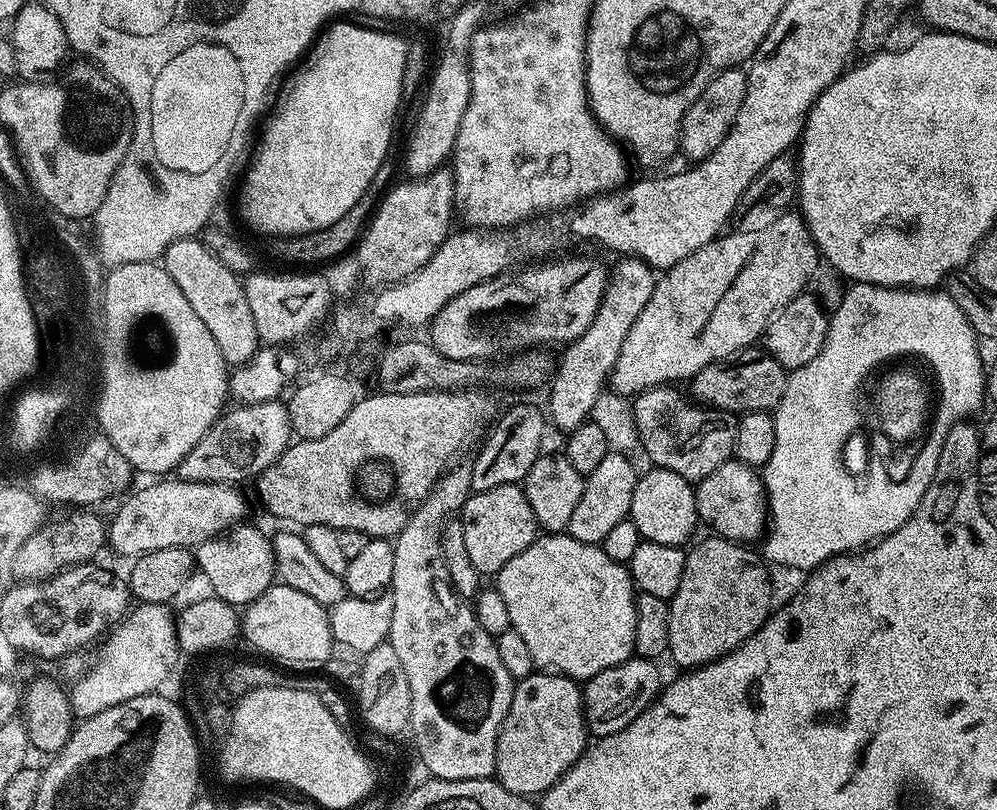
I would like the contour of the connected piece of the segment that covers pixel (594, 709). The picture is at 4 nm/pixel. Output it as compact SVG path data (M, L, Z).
M633 658L594 674L583 685L584 717L593 737L609 736L634 722L662 691L657 661Z

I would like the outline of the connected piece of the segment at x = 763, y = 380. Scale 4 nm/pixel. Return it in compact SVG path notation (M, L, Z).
M766 350L754 351L741 351L727 360L715 361L706 366L691 379L691 395L701 405L716 408L719 412L743 414L775 409L786 390L788 372Z

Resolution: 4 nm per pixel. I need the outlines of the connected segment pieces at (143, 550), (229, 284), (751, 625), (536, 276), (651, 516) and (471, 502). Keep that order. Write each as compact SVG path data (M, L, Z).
M160 478L155 482L148 483L152 484L138 489L136 493L133 491L127 497L129 500L117 510L112 524L110 520L110 527L107 529L106 536L110 541L110 548L112 544L113 550L120 556L135 558L144 556L147 552L153 552L154 550L178 547L192 550L195 549L196 545L236 527L247 517L244 515L248 512L248 504L244 501L243 494L240 493L241 489L231 484L190 482L179 478Z
M189 238L175 240L163 254L162 266L178 282L182 294L186 294L186 302L190 302L198 318L206 322L210 334L218 342L222 356L230 366L245 364L253 354L262 347L258 334L258 326L254 324L254 313L250 310L250 302L246 302L244 285L237 273L226 270L203 239Z
M715 534L709 537L687 549L682 582L678 582L678 590L668 601L670 642L667 655L672 656L680 670L700 668L730 654L745 644L774 611L769 565L757 553L756 557L751 547Z
M568 256L553 264L544 263L548 262L536 262L516 270L521 272L513 271L511 274L495 276L492 280L484 280L446 302L446 306L442 306L442 310L438 310L438 314L430 321L430 343L438 350L438 354L451 360L495 361L509 354L548 346L544 344L567 346L577 340L592 325L598 314L598 306L608 285L609 265L604 265L592 256Z
M655 466L649 469L645 476L643 473L636 481L634 498L628 511L629 517L634 526L638 526L643 539L659 544L687 545L693 539L692 531L698 528L693 485L686 478L682 478L682 474L674 474L674 470Z
M503 484L485 492L473 492L464 503L458 519L466 533L466 551L470 554L470 562L474 562L482 574L500 572L510 558L522 554L522 550L538 538L534 510L530 510L530 502L526 502L526 494L520 484Z

